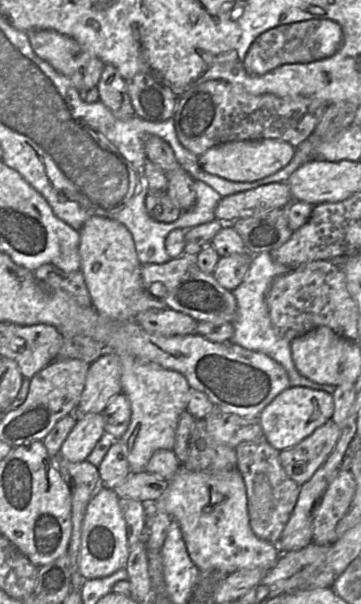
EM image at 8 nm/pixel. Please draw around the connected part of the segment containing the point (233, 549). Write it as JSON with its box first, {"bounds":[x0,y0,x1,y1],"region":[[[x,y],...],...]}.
{"bounds":[149,464,282,571],"region":[[[181,464],[163,494],[149,505],[150,515],[165,512],[177,520],[191,560],[200,571],[271,570],[282,555],[278,545],[260,539],[251,526],[246,486],[237,468],[219,472],[191,471]]]}

